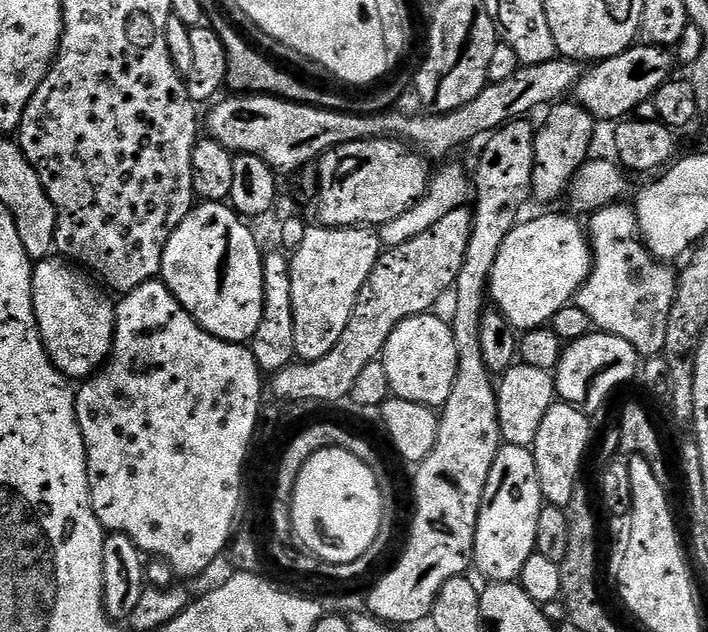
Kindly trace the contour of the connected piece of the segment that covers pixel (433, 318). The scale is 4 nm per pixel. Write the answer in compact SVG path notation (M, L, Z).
M425 314L406 318L390 334L382 359L386 366L386 378L390 378L392 396L398 400L409 400L425 408L443 408L458 370L458 346L454 346L451 323L437 314Z

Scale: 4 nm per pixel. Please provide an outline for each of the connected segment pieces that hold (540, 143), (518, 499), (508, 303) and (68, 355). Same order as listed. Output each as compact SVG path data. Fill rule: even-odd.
M558 102L547 112L549 114L544 126L536 132L535 168L532 179L533 197L542 202L552 202L567 193L573 177L591 155L589 152L596 126L595 117L575 102Z
M501 443L494 466L490 466L490 478L486 478L472 547L474 568L485 576L485 581L519 581L522 566L536 552L538 514L545 507L532 449Z
M540 216L537 220L525 219L506 234L502 250L498 250L498 262L494 262L492 277L488 280L490 300L495 311L512 323L517 330L543 328L564 307L576 299L576 292L592 272L592 250L582 224L568 216Z
M60 258L39 261L32 269L32 301L40 337L48 356L61 374L69 381L80 382L93 375L112 352L112 339L116 333L116 310L87 275L74 278L62 272L66 262Z

